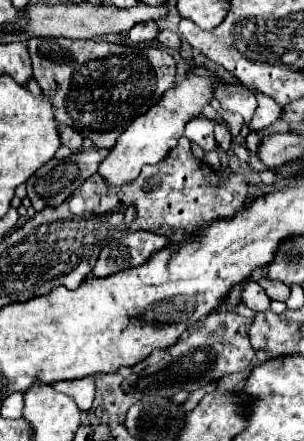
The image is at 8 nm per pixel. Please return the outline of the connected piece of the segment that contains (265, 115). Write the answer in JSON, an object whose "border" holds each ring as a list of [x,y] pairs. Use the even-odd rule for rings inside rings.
{"border":[[[258,94],[258,108],[250,122],[250,130],[258,132],[258,130],[270,126],[272,122],[276,122],[280,118],[280,114],[282,114],[282,110],[280,110],[280,106],[276,106],[276,102],[272,102],[272,98]]]}

